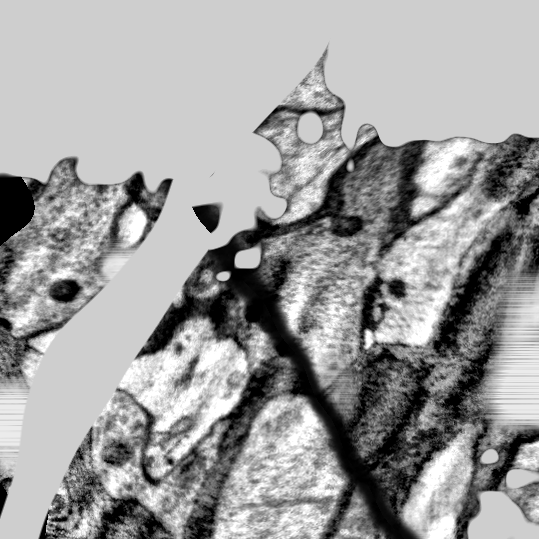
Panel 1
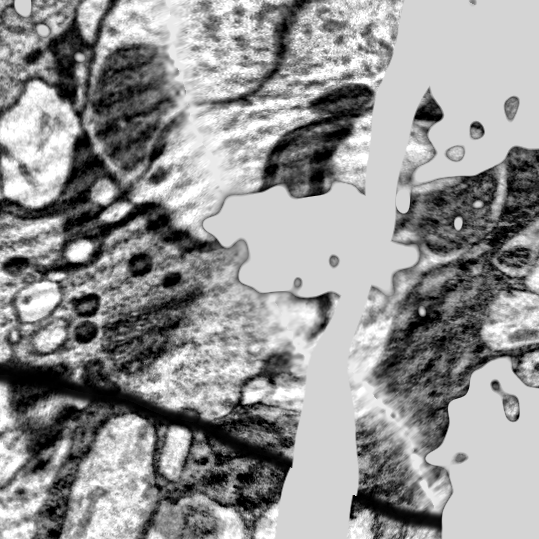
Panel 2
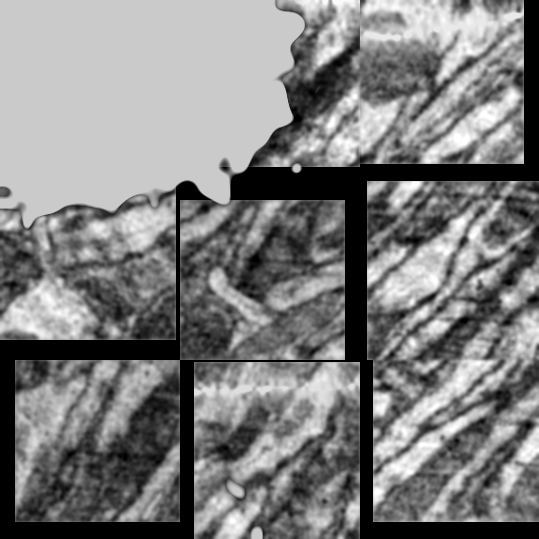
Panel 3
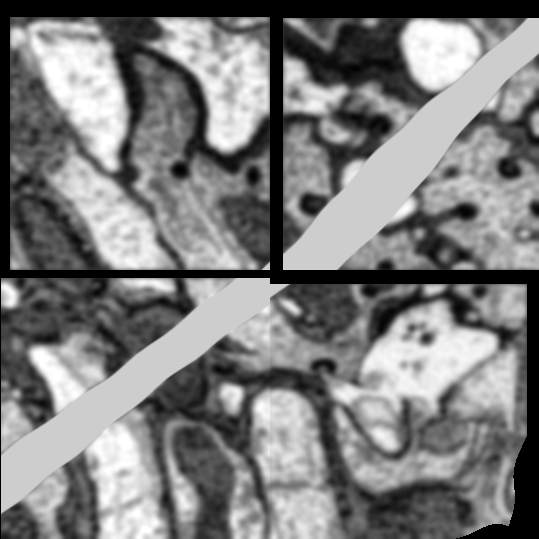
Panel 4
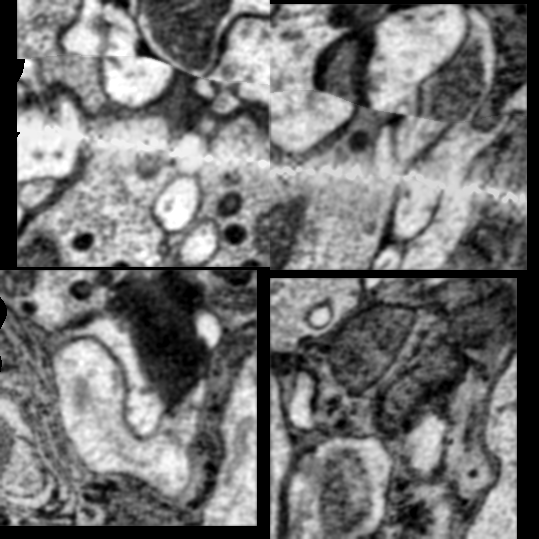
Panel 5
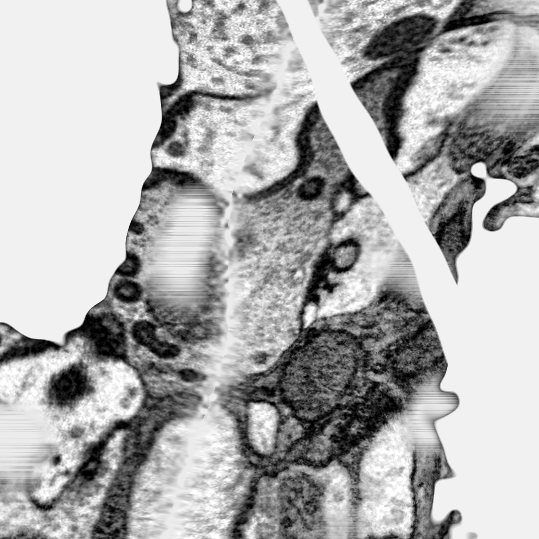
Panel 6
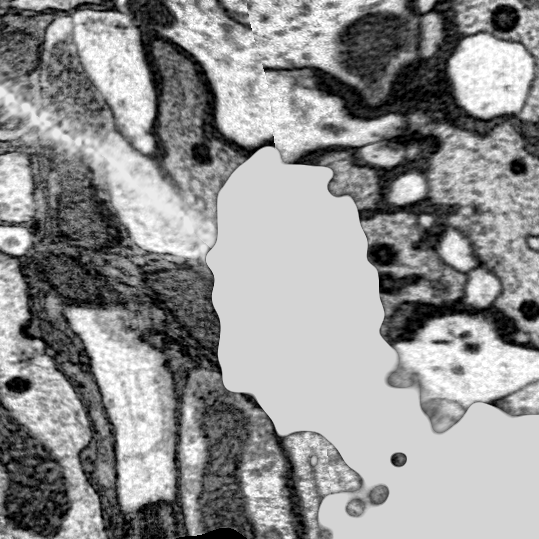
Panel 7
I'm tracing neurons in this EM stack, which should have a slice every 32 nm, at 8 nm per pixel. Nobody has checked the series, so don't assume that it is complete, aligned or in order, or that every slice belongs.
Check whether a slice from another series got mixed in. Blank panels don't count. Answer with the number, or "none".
3

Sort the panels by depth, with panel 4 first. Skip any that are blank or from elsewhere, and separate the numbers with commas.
4, 7, 1, 6, 2, 5

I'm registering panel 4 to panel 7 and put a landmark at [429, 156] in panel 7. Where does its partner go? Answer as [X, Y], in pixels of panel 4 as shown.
[379, 137]

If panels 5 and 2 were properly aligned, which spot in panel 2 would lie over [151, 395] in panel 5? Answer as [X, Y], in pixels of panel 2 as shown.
[13, 449]

